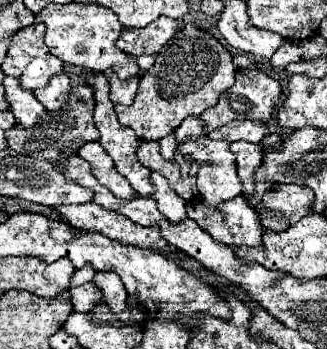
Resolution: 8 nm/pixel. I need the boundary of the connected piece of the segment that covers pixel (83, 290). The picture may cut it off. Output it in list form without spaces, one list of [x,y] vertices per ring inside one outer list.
[[[84,283],[78,287],[70,289],[70,301],[72,301],[72,309],[86,313],[92,311],[92,307],[102,301],[100,291],[96,291],[96,287],[92,287],[92,283]]]

